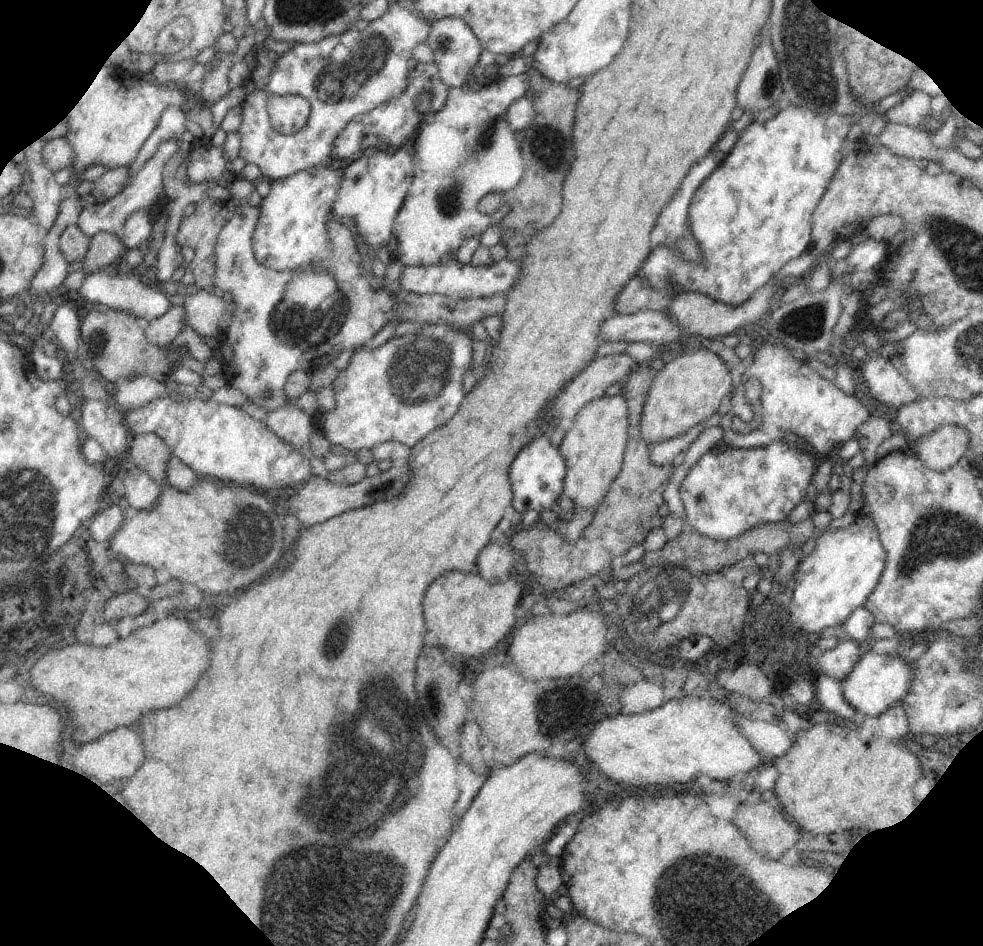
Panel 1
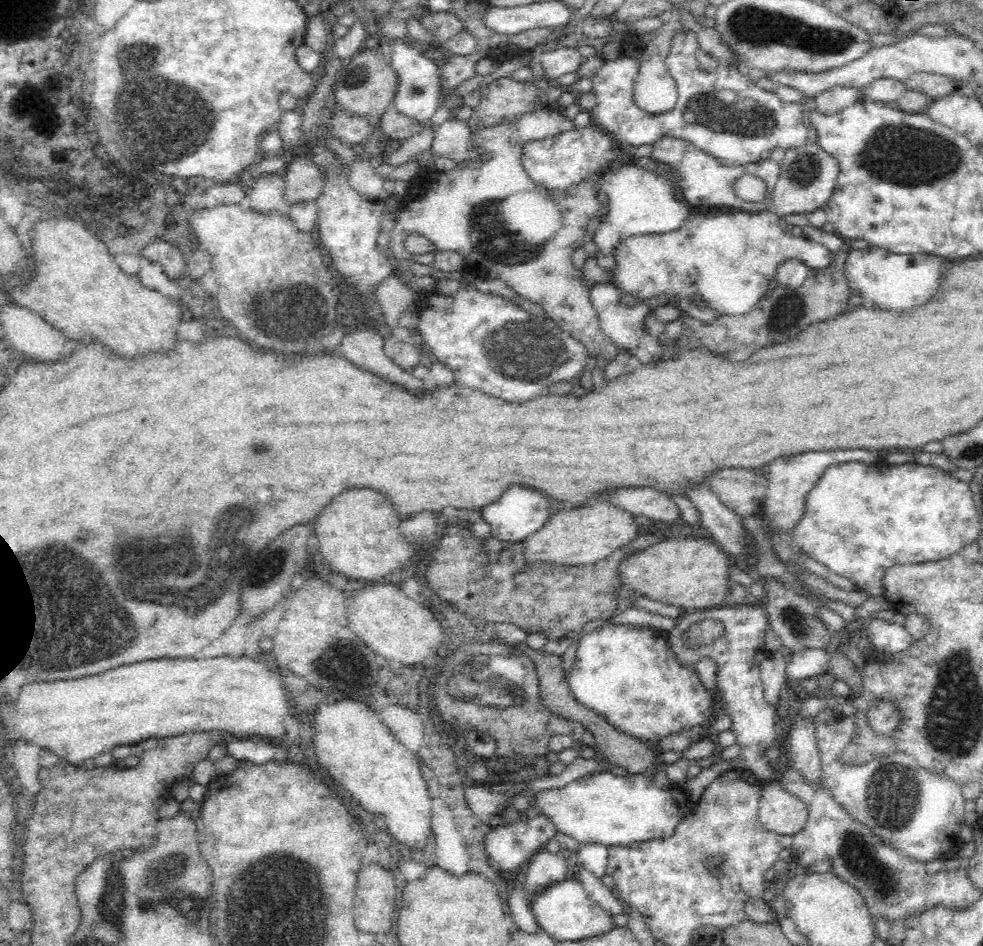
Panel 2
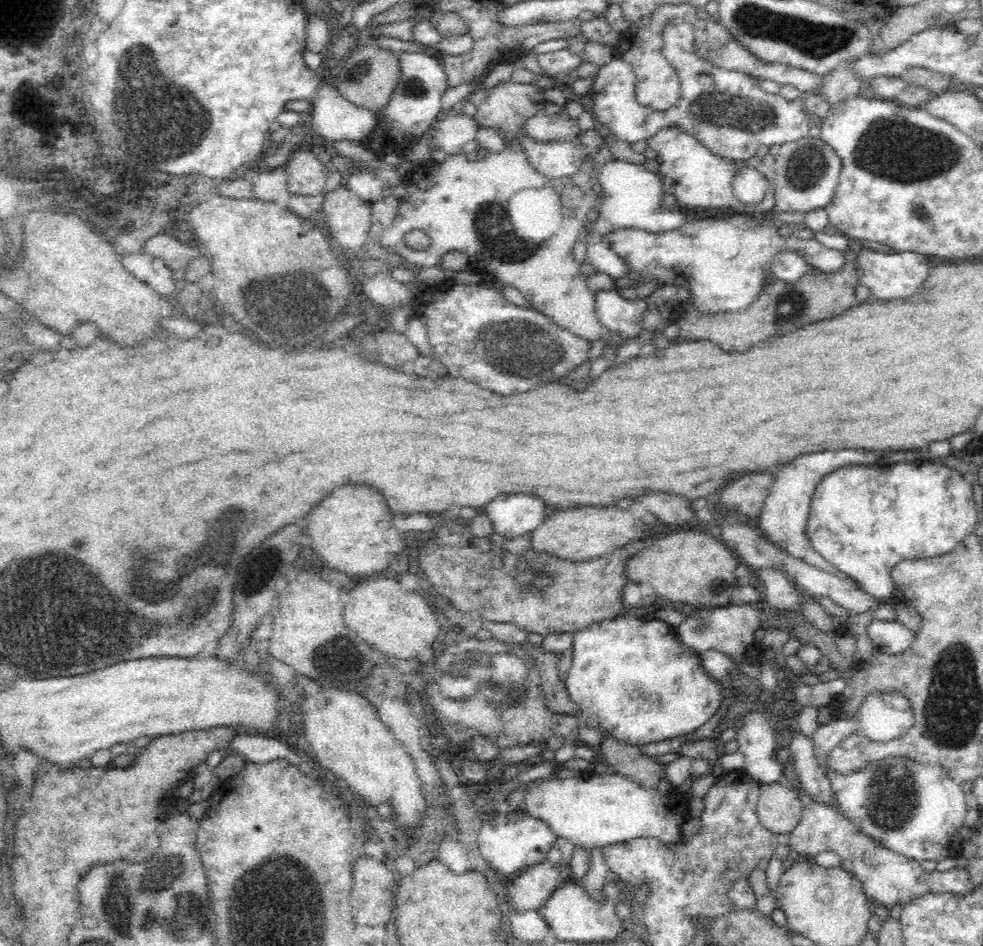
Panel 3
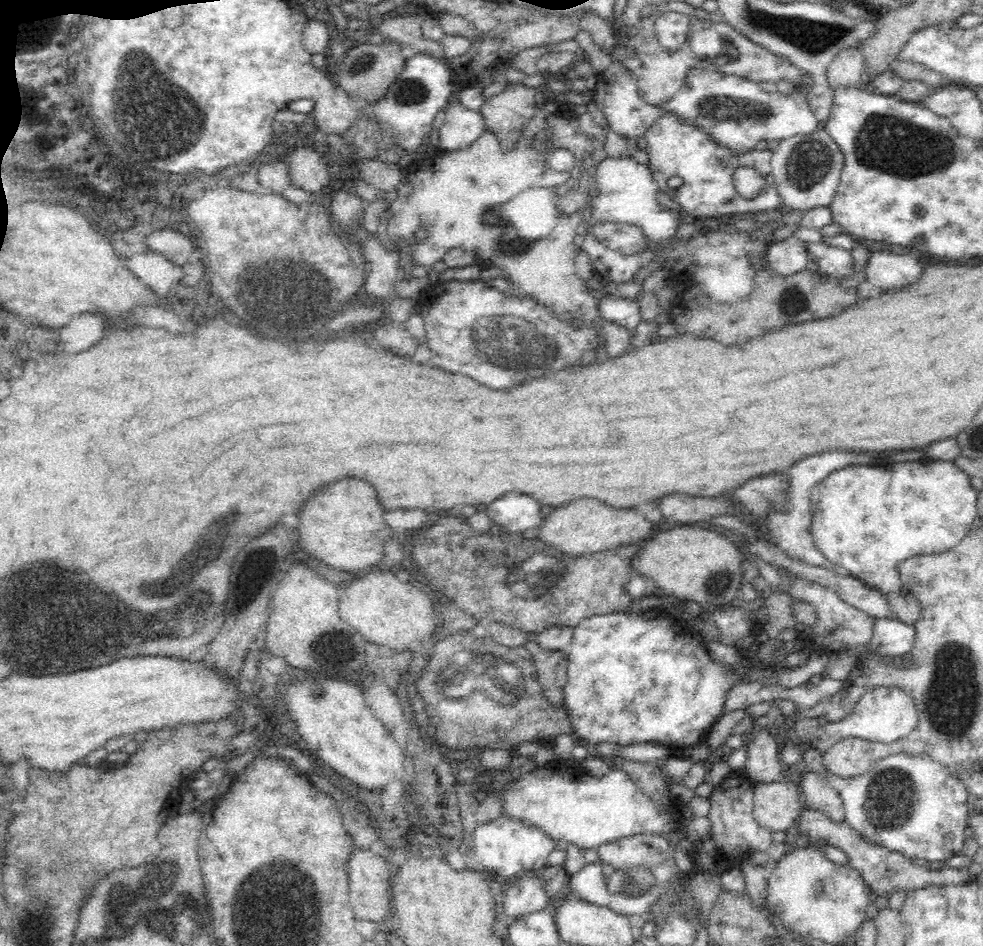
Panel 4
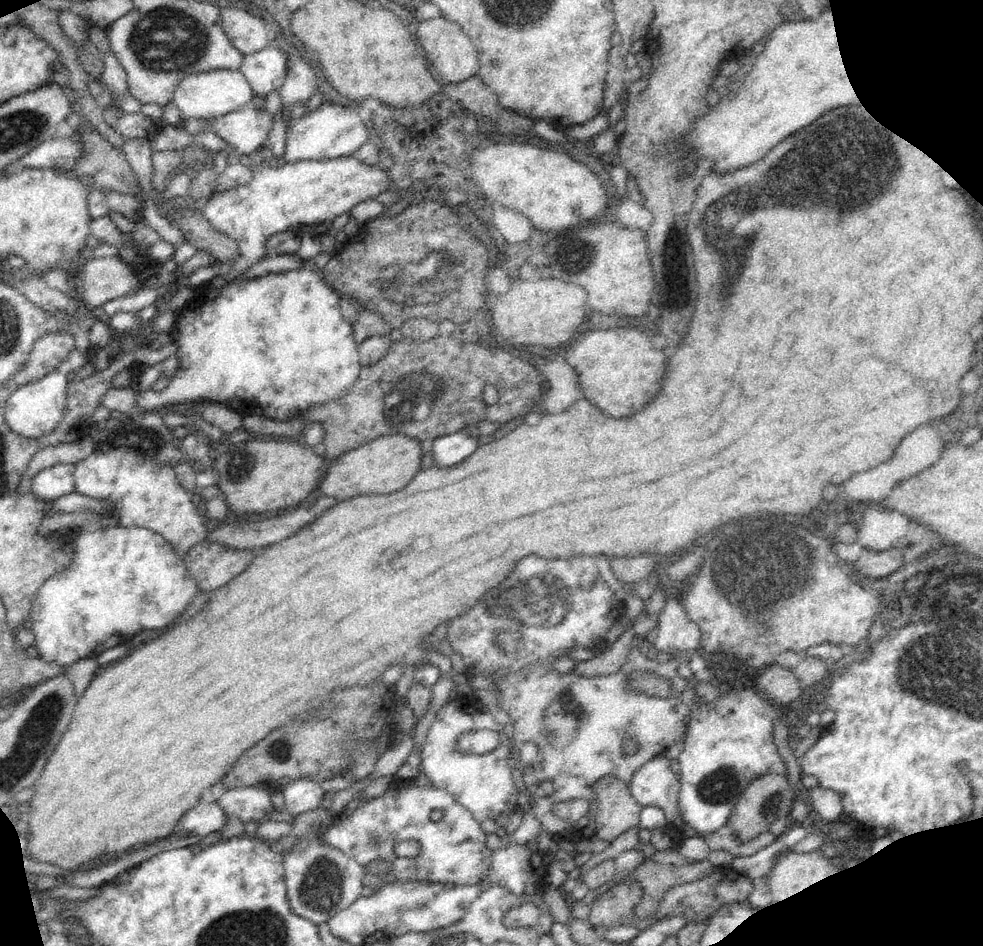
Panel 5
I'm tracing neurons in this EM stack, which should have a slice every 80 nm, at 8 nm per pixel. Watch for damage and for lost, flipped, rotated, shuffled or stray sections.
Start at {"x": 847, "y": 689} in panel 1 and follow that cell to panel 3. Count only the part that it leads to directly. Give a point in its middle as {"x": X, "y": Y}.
{"x": 573, "y": 917}

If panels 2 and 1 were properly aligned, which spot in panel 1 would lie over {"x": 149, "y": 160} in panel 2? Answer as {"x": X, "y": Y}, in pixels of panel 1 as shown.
{"x": 35, "y": 554}

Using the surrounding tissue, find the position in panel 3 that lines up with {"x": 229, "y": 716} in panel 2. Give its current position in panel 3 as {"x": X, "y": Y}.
{"x": 229, "y": 716}

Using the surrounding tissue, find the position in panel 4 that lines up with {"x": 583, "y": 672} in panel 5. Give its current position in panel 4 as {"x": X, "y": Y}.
{"x": 486, "y": 254}

